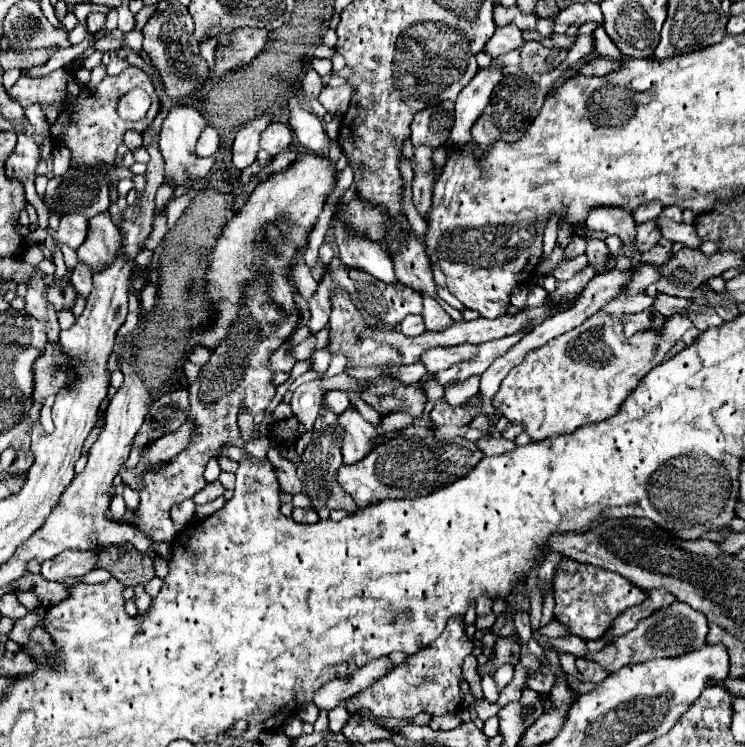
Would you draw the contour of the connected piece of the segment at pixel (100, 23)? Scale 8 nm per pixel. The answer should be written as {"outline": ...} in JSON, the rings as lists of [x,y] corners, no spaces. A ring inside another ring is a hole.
{"outline":[[[96,12],[88,14],[88,20],[86,20],[88,32],[96,34],[98,30],[104,30],[104,24],[106,24],[106,14],[96,14]]]}

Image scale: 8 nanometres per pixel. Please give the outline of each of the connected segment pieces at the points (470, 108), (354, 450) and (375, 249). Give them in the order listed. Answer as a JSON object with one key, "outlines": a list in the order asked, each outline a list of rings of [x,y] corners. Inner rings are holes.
{"outlines":[[[[502,66],[480,68],[478,74],[472,78],[472,82],[458,94],[458,98],[456,98],[456,120],[454,120],[450,138],[442,148],[434,150],[434,154],[432,154],[436,176],[440,174],[440,170],[444,166],[448,146],[464,146],[466,142],[472,142],[470,128],[476,122],[476,118],[484,112],[484,108],[488,106],[490,94],[492,94],[494,86],[502,80],[502,76],[504,76]]],[[[348,408],[344,414],[340,414],[338,422],[346,432],[342,442],[344,464],[356,464],[360,458],[364,458],[364,454],[370,454],[376,448],[376,428],[368,424],[354,408]]],[[[334,222],[334,238],[340,248],[340,260],[346,266],[366,270],[386,284],[398,284],[392,258],[388,258],[388,252],[384,252],[378,244],[362,236],[352,238],[352,234],[346,234],[346,230],[338,222]]]]}

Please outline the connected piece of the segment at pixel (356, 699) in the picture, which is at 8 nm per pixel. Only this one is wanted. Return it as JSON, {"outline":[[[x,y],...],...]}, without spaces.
{"outline":[[[450,618],[442,636],[432,642],[432,646],[426,646],[408,656],[404,664],[396,666],[390,674],[374,682],[368,690],[352,696],[346,710],[354,714],[360,706],[364,712],[370,710],[376,716],[386,718],[412,718],[420,712],[428,712],[430,716],[458,712],[462,708],[462,700],[458,694],[458,684],[462,680],[462,660],[466,658],[466,654],[472,652],[472,648],[474,644],[464,632],[462,618]]]}

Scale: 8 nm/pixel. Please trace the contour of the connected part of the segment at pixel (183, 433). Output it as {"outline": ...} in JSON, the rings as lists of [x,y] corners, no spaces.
{"outline":[[[184,422],[184,426],[180,426],[178,430],[164,434],[156,442],[152,442],[144,450],[144,454],[148,454],[150,462],[168,462],[168,458],[174,458],[176,454],[180,454],[180,450],[184,450],[184,446],[188,446],[188,438],[192,438],[190,430],[192,428]]]}

